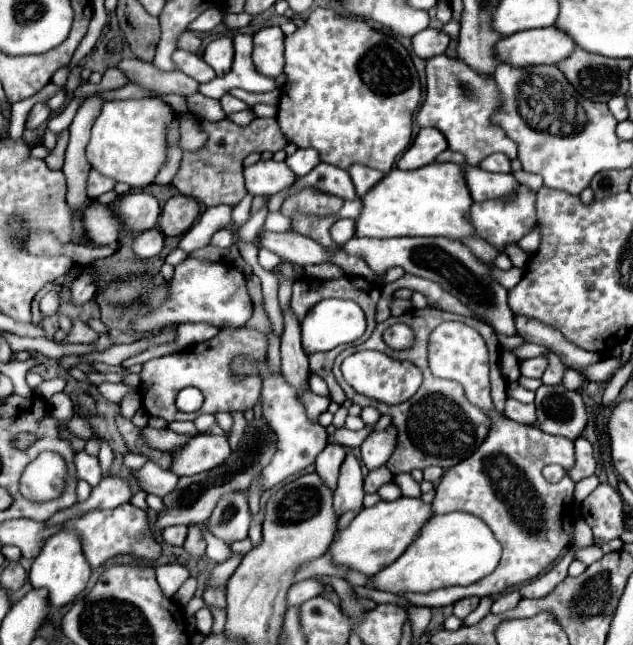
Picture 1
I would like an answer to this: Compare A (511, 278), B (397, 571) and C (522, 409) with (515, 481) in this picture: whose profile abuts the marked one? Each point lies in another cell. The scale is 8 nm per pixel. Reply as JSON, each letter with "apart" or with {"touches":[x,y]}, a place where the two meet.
{"A":"apart","B":{"touches":[474,581]},"C":{"touches":[516,421]}}

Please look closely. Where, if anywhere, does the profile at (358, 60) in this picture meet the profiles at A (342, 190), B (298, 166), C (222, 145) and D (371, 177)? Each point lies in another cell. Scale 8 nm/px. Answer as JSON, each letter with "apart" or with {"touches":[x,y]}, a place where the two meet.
{"A":{"touches":[333,165]},"B":{"touches":[314,148]},"C":{"touches":[281,129]},"D":{"touches":[368,166]}}

